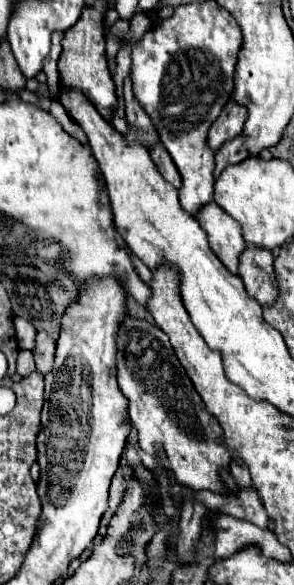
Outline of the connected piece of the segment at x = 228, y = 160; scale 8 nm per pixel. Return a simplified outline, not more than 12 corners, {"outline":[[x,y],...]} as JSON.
{"outline":[[241,138],[219,148],[215,154],[217,176],[223,168],[243,162],[249,152],[245,150]]}

